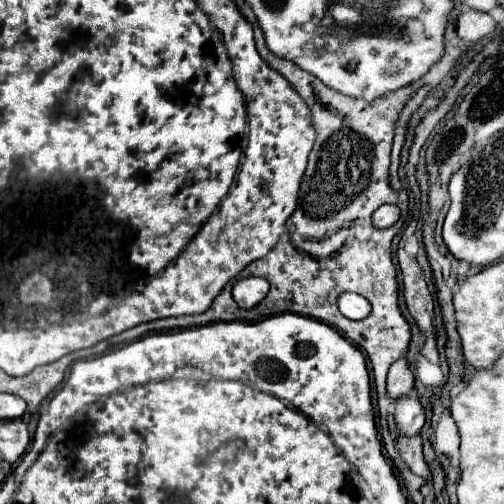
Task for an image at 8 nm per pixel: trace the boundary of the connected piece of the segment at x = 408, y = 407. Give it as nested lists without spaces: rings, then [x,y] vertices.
[[[411,390],[411,394],[407,396],[397,398],[393,404],[395,404],[395,420],[397,420],[401,434],[405,436],[419,434],[425,424],[425,410],[415,390]]]

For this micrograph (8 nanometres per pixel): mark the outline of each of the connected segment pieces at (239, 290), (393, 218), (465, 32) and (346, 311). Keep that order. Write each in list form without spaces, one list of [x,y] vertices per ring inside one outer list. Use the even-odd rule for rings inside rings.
[[[257,276],[241,278],[233,284],[233,298],[241,308],[253,308],[267,296],[267,292],[269,292],[269,282]]]
[[[383,204],[375,210],[373,214],[373,226],[375,228],[389,228],[393,226],[397,220],[401,218],[401,212],[399,212],[399,206],[395,204]]]
[[[465,10],[457,18],[457,34],[469,44],[477,44],[483,38],[493,36],[495,28],[497,28],[497,22],[489,14],[479,10]]]
[[[345,292],[339,296],[339,310],[343,316],[347,316],[351,320],[363,320],[371,312],[371,304],[367,298],[363,298],[359,294]]]

